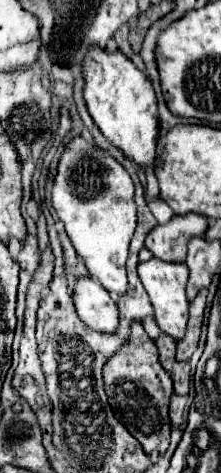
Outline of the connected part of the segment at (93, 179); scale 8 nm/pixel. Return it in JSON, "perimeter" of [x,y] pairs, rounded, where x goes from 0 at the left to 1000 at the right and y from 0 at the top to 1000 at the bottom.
{"perimeter":[[[371,288],[326,292],[262,342],[262,364],[235,393],[235,436],[407,584],[507,622],[543,626],[570,617],[579,592],[561,562],[579,520],[615,486],[615,427],[606,385],[561,351],[480,317],[380,296]]]}

